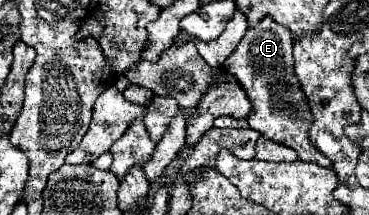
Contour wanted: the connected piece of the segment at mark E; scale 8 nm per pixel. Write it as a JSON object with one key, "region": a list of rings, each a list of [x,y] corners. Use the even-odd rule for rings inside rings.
{"region":[[[264,18],[256,28],[248,28],[238,48],[224,62],[224,68],[236,78],[236,82],[240,82],[240,86],[244,86],[248,98],[252,98],[252,114],[248,116],[252,130],[272,142],[296,150],[302,162],[314,162],[328,168],[332,162],[310,142],[308,130],[312,126],[312,110],[294,74],[292,44],[292,34],[284,26],[276,24],[272,18]]]}

